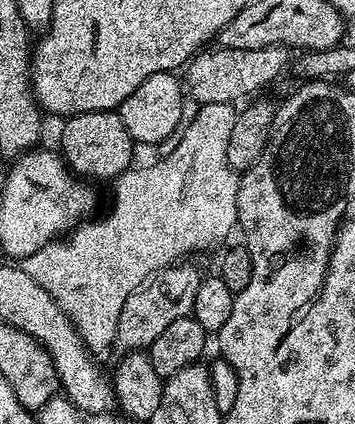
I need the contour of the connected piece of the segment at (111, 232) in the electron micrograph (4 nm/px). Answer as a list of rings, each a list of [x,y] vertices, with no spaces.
[[[205,102],[198,107],[196,116],[188,127],[182,128],[184,139],[174,151],[160,157],[152,166],[132,168],[114,179],[115,203],[104,218],[84,221],[66,236],[37,248],[33,256],[22,259],[21,265],[59,307],[71,318],[75,331],[92,355],[111,350],[117,336],[117,320],[125,300],[141,280],[153,272],[178,263],[194,250],[207,250],[218,242],[226,243],[231,229],[239,221],[237,192],[240,175],[229,164],[229,136],[233,136],[233,124],[237,110],[229,102]]]

